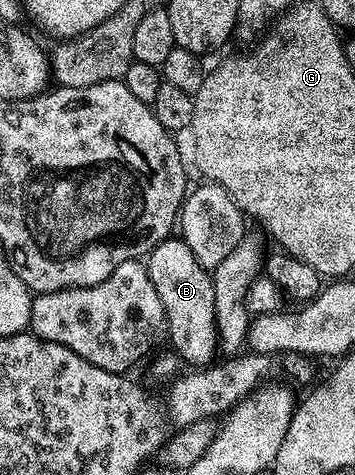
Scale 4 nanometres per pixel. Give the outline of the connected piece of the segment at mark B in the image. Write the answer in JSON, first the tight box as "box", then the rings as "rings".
{"box":[145,235,219,367],"rings":[[[172,235],[167,237],[157,247],[153,247],[146,254],[145,264],[149,271],[149,279],[153,279],[153,287],[157,287],[157,295],[161,299],[161,307],[167,312],[167,337],[169,345],[184,362],[191,367],[207,367],[216,360],[219,347],[219,332],[215,322],[215,283],[212,274],[189,251],[182,236]]]}

